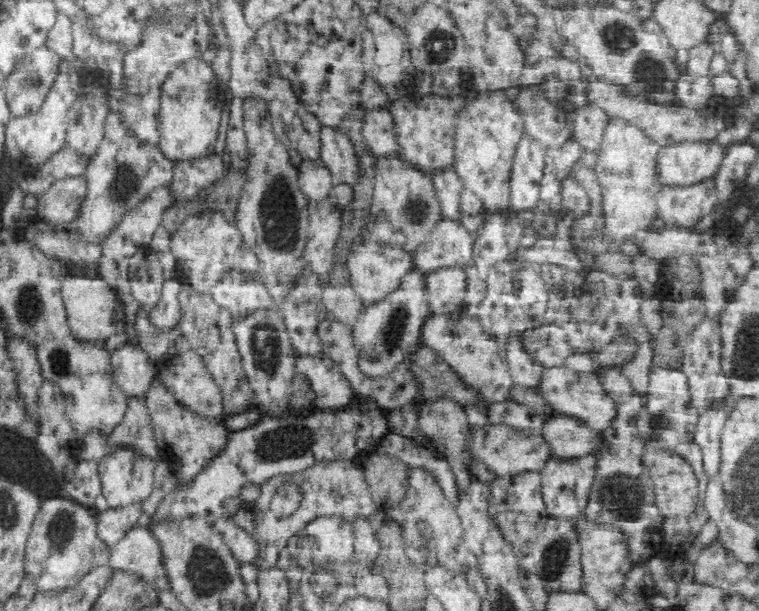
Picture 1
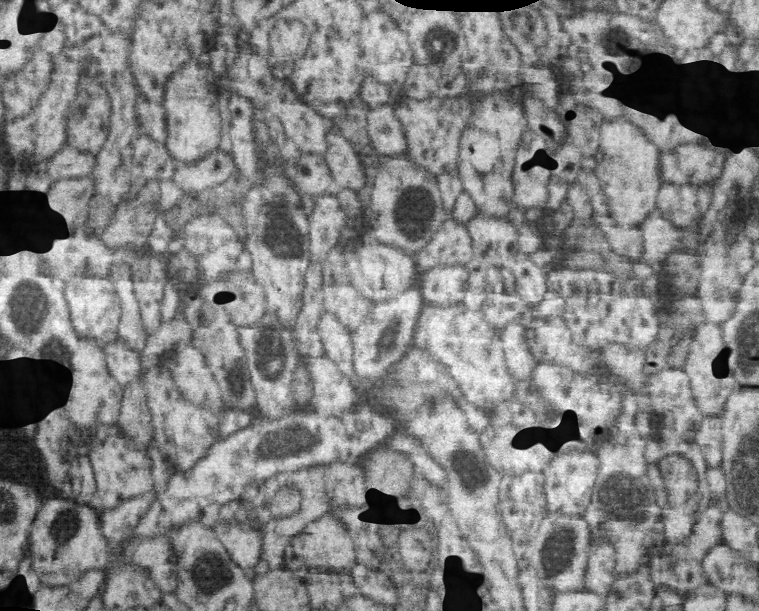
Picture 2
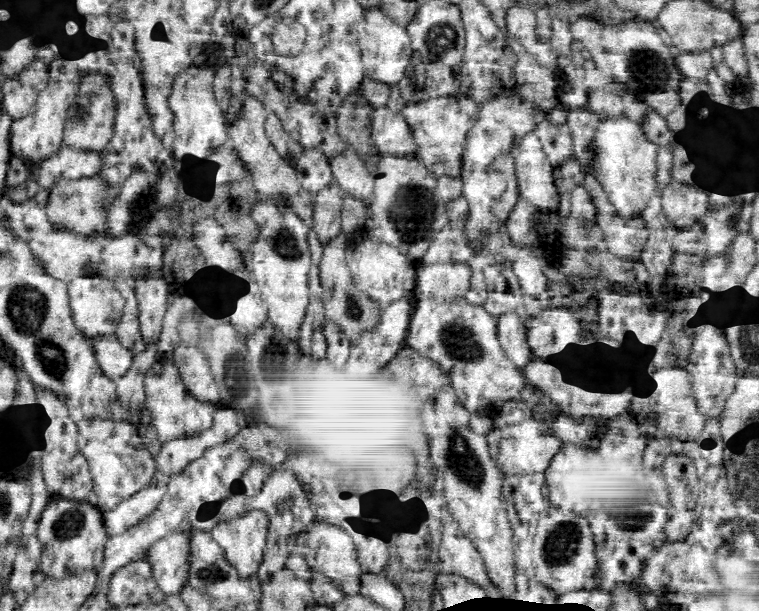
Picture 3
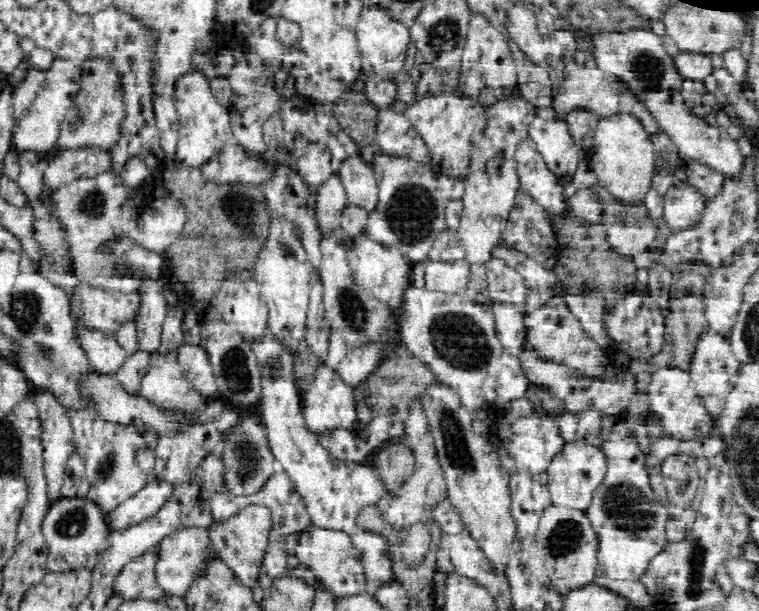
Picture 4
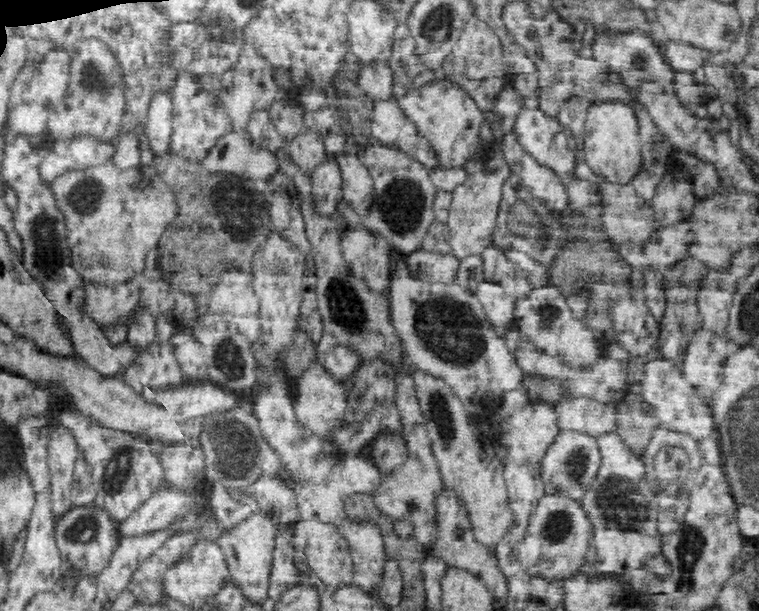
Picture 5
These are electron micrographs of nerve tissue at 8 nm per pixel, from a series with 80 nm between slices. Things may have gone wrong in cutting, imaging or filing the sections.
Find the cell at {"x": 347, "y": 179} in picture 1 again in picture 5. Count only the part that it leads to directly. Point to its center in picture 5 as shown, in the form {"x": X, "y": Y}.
{"x": 357, "y": 184}

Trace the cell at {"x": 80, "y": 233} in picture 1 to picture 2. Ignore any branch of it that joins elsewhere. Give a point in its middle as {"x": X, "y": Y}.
{"x": 129, "y": 160}

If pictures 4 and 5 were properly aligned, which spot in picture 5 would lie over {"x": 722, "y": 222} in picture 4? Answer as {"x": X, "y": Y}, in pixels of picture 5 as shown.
{"x": 714, "y": 214}

